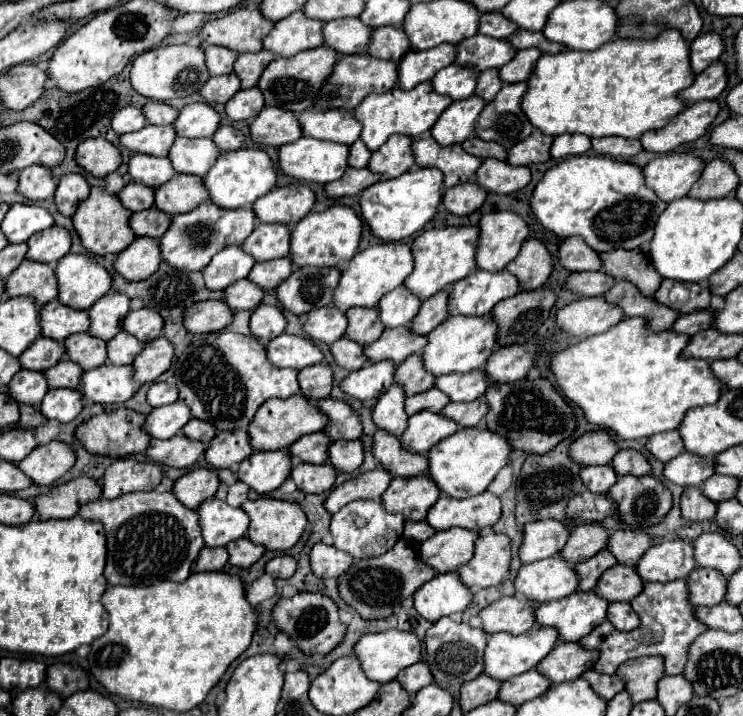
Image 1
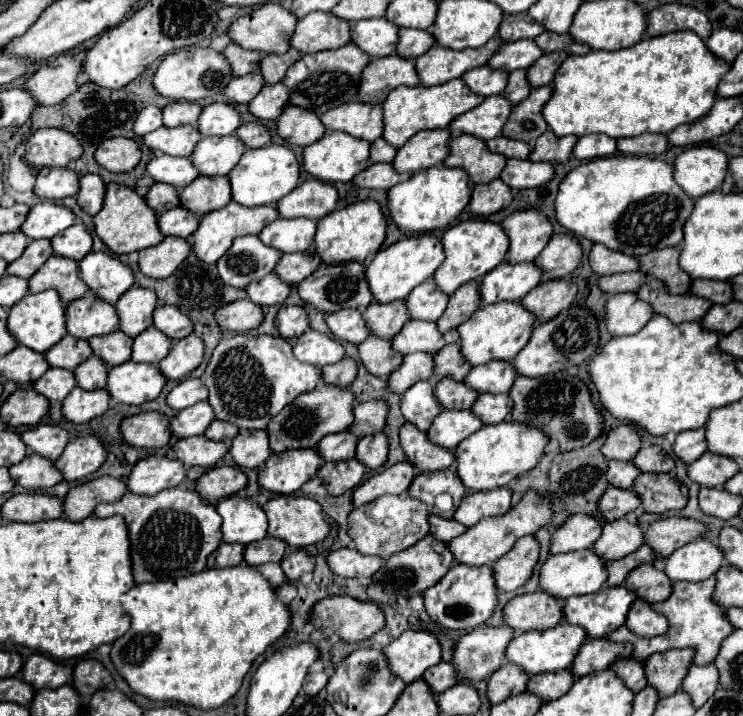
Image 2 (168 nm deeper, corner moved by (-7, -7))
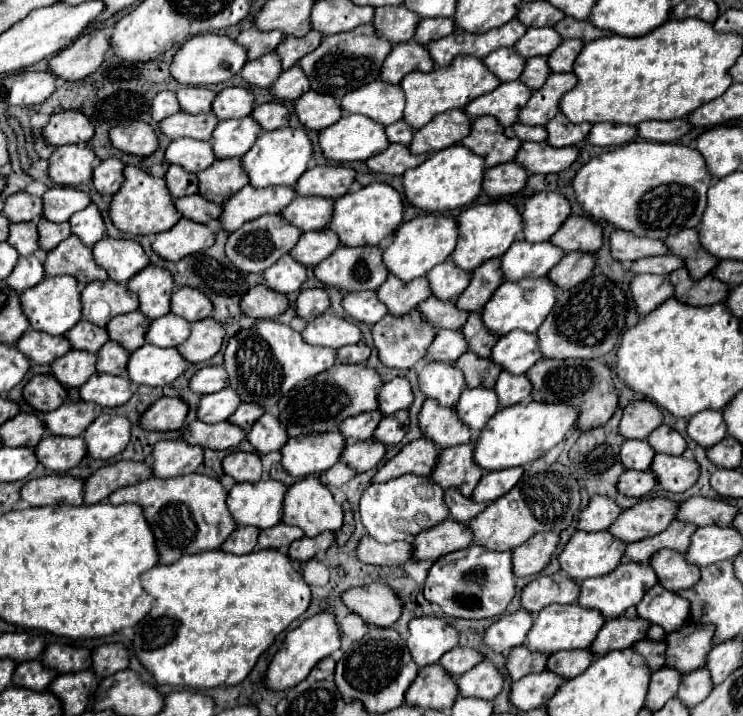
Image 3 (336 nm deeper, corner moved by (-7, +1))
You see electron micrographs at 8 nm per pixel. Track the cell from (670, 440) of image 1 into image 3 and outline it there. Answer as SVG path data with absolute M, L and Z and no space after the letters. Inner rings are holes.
M709 408L709 410L703 410L703 412L695 414L689 420L687 432L701 446L707 446L707 448L715 446L717 442L721 442L727 436L727 426L725 426L725 420L723 420L723 412Z

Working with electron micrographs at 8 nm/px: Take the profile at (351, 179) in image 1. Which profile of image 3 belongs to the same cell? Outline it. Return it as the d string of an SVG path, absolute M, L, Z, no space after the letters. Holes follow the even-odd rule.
M391 144L385 152L375 154L367 160L369 170L373 172L383 172L383 174L403 174L409 168L419 166L429 154L421 154L415 156L411 154L409 146L405 144Z

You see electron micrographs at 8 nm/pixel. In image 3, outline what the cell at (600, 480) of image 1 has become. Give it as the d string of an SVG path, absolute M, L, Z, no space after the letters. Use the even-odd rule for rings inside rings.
M627 440L621 448L621 460L625 468L631 470L649 470L655 450L649 446L647 440Z

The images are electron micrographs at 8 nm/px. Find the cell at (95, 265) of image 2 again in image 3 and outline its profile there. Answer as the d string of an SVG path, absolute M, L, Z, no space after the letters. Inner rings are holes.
M103 238L93 246L93 256L99 266L103 266L111 280L127 282L131 276L141 272L149 264L149 256L143 252L141 244L135 240L115 240Z

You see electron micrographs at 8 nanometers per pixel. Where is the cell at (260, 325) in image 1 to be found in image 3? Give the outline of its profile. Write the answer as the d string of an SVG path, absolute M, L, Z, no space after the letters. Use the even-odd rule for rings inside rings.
M313 288L313 290L301 290L295 308L301 318L313 320L315 316L323 314L329 310L329 294L323 288Z

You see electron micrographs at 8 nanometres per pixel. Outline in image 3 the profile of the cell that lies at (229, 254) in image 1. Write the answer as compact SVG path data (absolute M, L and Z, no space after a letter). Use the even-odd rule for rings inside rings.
M263 214L243 224L239 230L231 232L225 252L227 252L227 258L243 272L263 272L269 266L273 266L283 254L289 254L291 248L297 244L299 236L301 236L301 230L291 222L287 222L281 214Z

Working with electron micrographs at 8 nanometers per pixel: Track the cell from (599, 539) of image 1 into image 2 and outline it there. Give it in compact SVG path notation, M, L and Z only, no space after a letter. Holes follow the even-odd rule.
M625 518L605 522L603 532L597 542L591 546L595 554L603 560L619 560L631 552L635 552L643 544L643 532L637 524L629 524Z

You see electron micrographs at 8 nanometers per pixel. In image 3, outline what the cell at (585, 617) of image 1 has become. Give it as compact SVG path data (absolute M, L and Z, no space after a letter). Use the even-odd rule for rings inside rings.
M621 562L613 572L597 578L587 578L581 582L581 596L579 604L583 608L597 608L603 612L605 618L619 618L627 608L637 606L645 592L657 584L657 574L649 564L637 564L637 562Z

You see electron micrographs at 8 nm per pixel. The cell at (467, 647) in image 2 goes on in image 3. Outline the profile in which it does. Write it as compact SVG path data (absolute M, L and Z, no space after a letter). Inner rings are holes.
M521 608L513 614L499 618L495 624L491 624L485 630L483 640L491 650L507 654L511 648L525 642L531 626L533 626L533 614Z

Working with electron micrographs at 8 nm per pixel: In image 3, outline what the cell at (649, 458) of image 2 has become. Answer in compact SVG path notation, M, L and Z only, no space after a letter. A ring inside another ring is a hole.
M665 424L655 428L655 432L651 432L651 436L647 440L655 448L655 452L665 452L665 454L673 454L673 456L683 454L687 448L687 440L677 430L673 430L671 426L665 426Z

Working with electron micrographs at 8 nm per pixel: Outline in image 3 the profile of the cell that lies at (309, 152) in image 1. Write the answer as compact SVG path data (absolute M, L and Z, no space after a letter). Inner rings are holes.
M345 114L333 126L321 130L323 156L333 162L367 160L391 144L385 126L363 114Z

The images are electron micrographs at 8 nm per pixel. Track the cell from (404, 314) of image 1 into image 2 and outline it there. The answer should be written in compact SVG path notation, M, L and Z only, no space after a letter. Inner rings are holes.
M427 280L423 284L419 284L407 298L405 298L405 308L411 320L427 320L427 322L435 322L445 306L447 306L447 296L443 296L443 292L439 292L433 284L433 280Z

